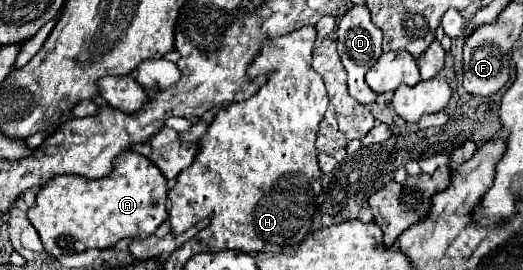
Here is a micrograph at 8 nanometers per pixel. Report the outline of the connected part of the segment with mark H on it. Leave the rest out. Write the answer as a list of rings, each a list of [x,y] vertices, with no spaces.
[[[313,26],[299,28],[275,40],[265,40],[259,56],[253,62],[253,68],[249,68],[249,76],[255,78],[259,74],[269,74],[269,80],[247,102],[229,106],[215,116],[215,122],[205,134],[205,146],[199,142],[201,150],[195,162],[177,176],[177,184],[169,190],[171,232],[185,232],[199,220],[211,218],[205,230],[209,252],[239,248],[243,252],[265,250],[277,254],[299,246],[305,240],[305,236],[311,232],[315,198],[321,194],[321,170],[317,166],[315,136],[329,104],[325,84],[311,68],[313,44]]]

